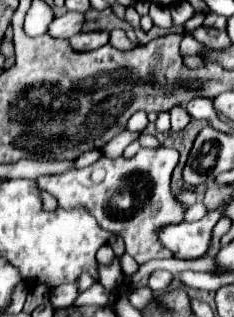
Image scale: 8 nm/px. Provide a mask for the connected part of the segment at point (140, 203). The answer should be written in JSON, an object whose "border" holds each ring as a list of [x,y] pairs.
{"border":[[[141,148],[133,158],[125,158],[119,156],[115,160],[111,158],[99,158],[95,164],[79,168],[79,170],[71,170],[65,174],[49,174],[49,176],[39,176],[37,178],[37,186],[47,190],[49,194],[53,194],[59,200],[59,206],[65,210],[73,210],[77,206],[83,206],[85,210],[89,210],[89,214],[97,220],[97,224],[103,230],[121,234],[125,240],[125,248],[127,254],[133,256],[139,264],[145,264],[153,258],[171,258],[173,254],[167,252],[159,240],[157,240],[157,228],[161,228],[163,224],[175,224],[175,222],[183,222],[183,214],[185,208],[181,208],[181,204],[175,200],[175,196],[169,190],[169,182],[171,182],[171,174],[173,168],[177,166],[179,160],[179,152],[175,148]]]}

